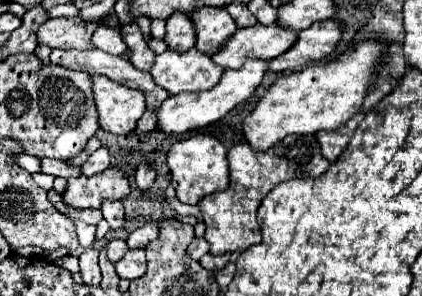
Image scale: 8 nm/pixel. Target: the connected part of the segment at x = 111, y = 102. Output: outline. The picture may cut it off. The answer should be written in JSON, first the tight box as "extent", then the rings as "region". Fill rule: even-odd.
{"extent":[93,76,145,134],"region":[[[93,76],[99,124],[111,134],[129,134],[145,112],[145,96],[139,90],[121,86],[105,76]]]}

